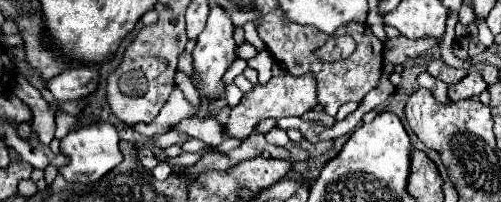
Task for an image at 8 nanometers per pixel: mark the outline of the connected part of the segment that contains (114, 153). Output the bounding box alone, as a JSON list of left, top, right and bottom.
[58,121,124,185]

